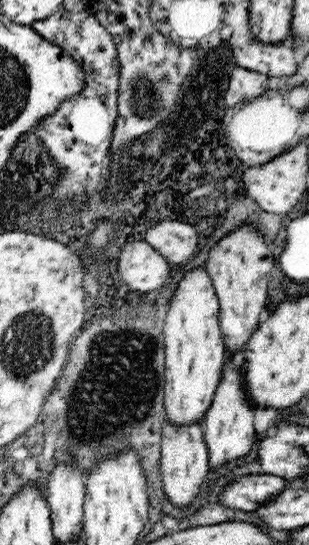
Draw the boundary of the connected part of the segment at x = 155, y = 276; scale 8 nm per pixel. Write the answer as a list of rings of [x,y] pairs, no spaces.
[[[145,239],[122,247],[119,259],[118,274],[127,292],[138,295],[167,285],[172,265]]]

